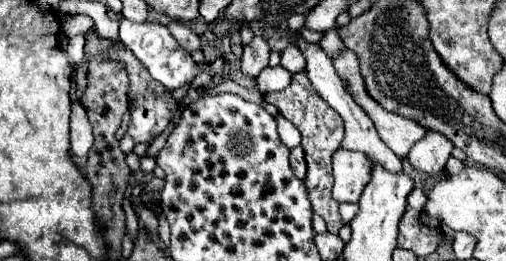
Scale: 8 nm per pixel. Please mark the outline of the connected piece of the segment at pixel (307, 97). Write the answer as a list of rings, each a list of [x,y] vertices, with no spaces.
[[[298,72],[292,76],[290,86],[286,86],[280,92],[270,92],[264,94],[266,102],[276,106],[278,112],[282,116],[286,116],[302,134],[302,148],[306,152],[306,162],[308,162],[308,176],[306,176],[306,186],[308,186],[308,194],[310,194],[310,202],[312,208],[318,216],[322,216],[328,224],[328,232],[338,234],[338,230],[346,224],[340,218],[338,212],[338,202],[332,198],[332,154],[340,148],[342,136],[344,136],[344,126],[342,126],[342,118],[340,114],[336,114],[336,110],[332,110],[322,98],[320,94],[316,94],[316,90],[312,90],[312,84],[308,82],[308,76],[304,72]]]

